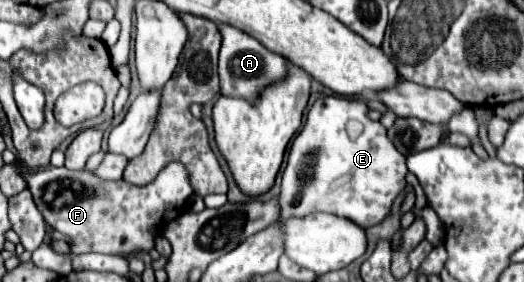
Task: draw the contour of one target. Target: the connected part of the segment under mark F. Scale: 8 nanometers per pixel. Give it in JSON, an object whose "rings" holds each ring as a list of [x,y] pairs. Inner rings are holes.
{"rings":[[[177,162],[169,164],[167,168],[161,170],[161,174],[147,186],[135,186],[121,180],[115,182],[105,182],[99,176],[85,172],[85,170],[67,170],[67,168],[27,168],[17,164],[17,172],[25,178],[27,190],[33,194],[33,202],[37,204],[39,212],[43,214],[45,222],[65,234],[69,242],[69,254],[67,262],[71,264],[71,256],[79,256],[85,252],[101,252],[101,254],[111,254],[111,256],[121,256],[129,258],[133,254],[149,254],[155,248],[155,234],[153,230],[163,222],[163,226],[183,212],[189,210],[189,200],[193,196],[193,188],[189,186],[189,176],[187,170]]]}

